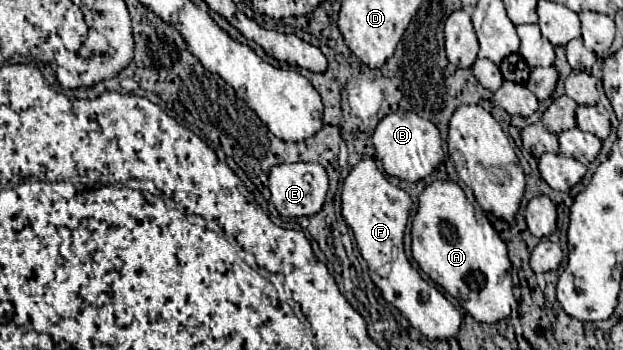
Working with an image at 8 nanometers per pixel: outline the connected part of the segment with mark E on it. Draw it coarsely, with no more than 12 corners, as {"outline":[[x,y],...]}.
{"outline":[[283,163],[269,173],[283,217],[323,209],[329,183],[319,163]]}

